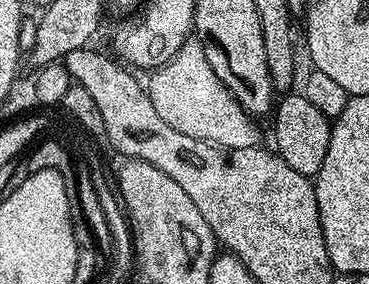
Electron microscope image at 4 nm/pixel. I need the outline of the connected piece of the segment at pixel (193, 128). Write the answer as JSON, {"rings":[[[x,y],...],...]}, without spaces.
{"rings":[[[191,38],[177,51],[168,63],[156,69],[147,80],[147,91],[152,105],[163,122],[191,138],[199,138],[218,148],[249,149],[261,143],[258,124],[249,116],[227,86],[219,79],[203,46]]]}

